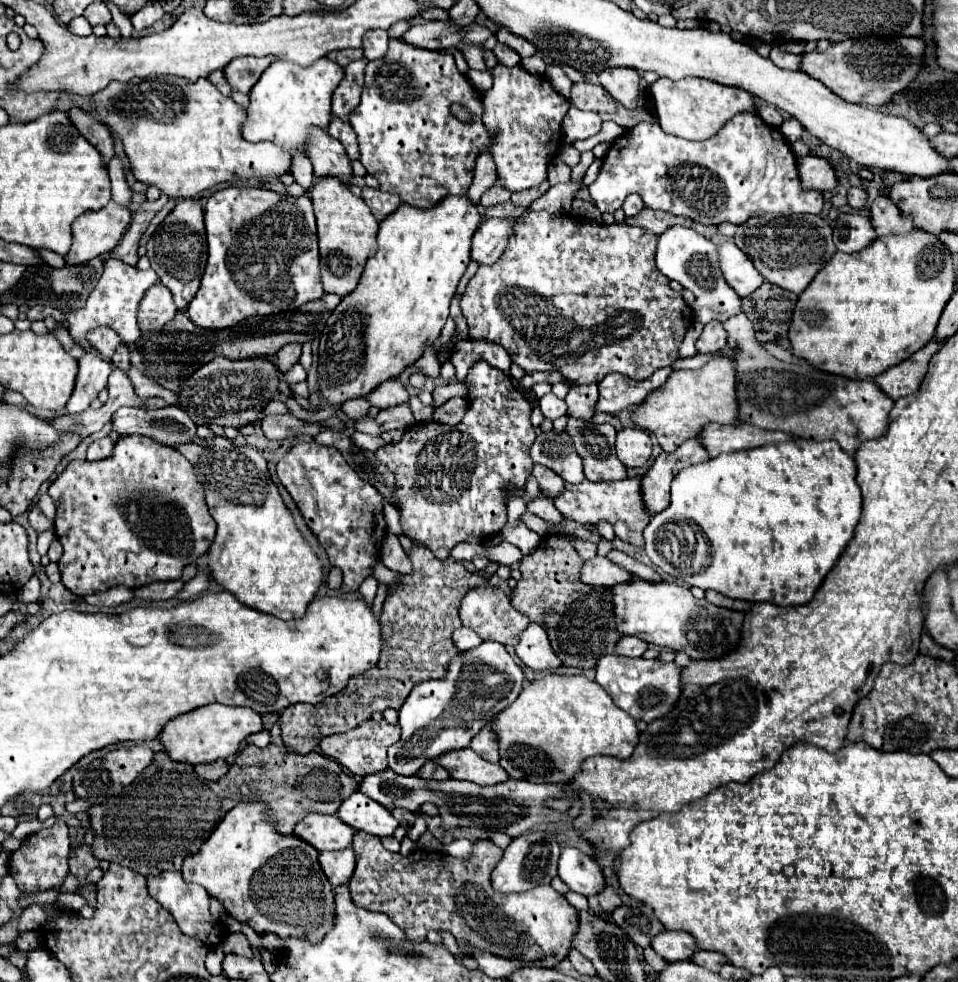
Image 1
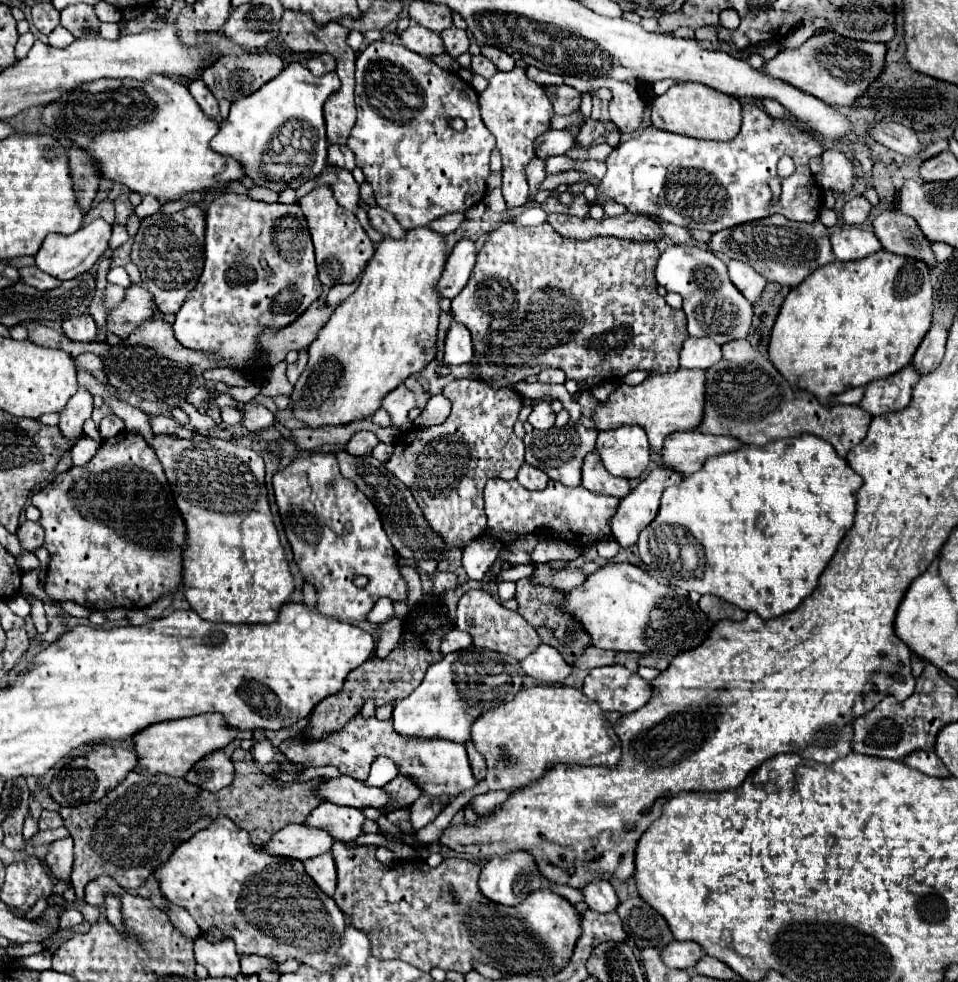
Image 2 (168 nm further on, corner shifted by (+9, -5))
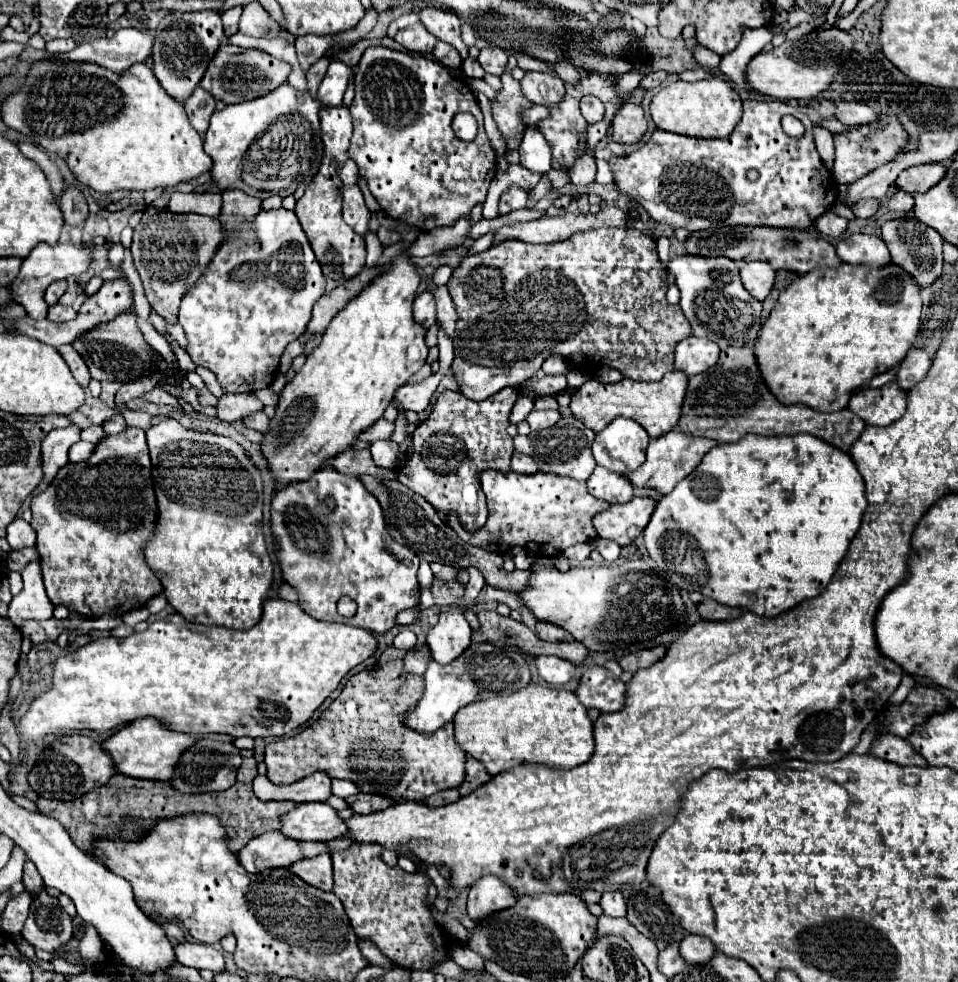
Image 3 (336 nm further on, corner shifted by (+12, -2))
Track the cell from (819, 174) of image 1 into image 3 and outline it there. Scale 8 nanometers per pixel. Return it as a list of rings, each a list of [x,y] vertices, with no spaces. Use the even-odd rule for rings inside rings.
[[[881,114],[877,118],[877,124],[865,124],[865,128],[847,128],[841,134],[833,134],[833,140],[835,140],[833,176],[839,184],[853,184],[855,180],[867,176],[869,172],[887,162],[893,162],[901,152],[905,152],[909,136],[905,128],[901,128],[897,116]]]

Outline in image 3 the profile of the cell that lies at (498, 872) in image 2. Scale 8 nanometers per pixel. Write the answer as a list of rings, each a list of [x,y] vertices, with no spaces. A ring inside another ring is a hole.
[[[485,876],[475,886],[471,886],[467,912],[469,918],[481,920],[481,916],[491,916],[493,912],[509,908],[515,902],[517,900],[513,896],[513,890],[505,882],[501,882],[495,876]]]

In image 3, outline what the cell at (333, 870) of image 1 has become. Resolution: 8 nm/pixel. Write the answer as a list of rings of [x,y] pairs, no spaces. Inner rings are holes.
[[[327,852],[291,864],[291,872],[319,890],[329,892],[333,888],[333,868],[331,868],[331,856]]]

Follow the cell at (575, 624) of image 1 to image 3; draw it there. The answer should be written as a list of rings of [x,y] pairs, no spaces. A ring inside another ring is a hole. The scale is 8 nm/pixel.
[[[537,622],[537,636],[545,642],[573,642],[573,636],[569,636],[569,632],[549,622]]]

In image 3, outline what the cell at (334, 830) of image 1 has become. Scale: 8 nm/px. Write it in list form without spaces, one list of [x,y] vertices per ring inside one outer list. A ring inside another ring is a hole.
[[[267,832],[249,840],[249,844],[237,852],[237,858],[241,858],[241,866],[247,872],[257,874],[261,868],[289,868],[293,862],[301,860],[303,854],[297,840],[281,832]]]

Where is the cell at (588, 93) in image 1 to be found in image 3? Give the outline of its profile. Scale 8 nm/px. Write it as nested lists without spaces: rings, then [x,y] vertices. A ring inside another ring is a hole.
[[[527,72],[521,78],[521,92],[533,104],[555,106],[565,96],[565,84],[559,76],[547,72]]]

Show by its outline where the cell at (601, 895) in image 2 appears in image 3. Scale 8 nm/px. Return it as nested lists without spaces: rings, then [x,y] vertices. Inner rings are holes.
[[[603,892],[603,898],[599,904],[607,916],[625,916],[627,912],[621,892]]]

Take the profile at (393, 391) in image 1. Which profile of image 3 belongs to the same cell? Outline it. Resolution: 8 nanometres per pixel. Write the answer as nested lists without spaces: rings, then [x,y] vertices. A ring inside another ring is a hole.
[[[435,374],[435,376],[429,376],[427,380],[423,380],[421,384],[405,384],[397,390],[395,398],[399,400],[399,404],[405,408],[405,410],[415,410],[415,412],[423,412],[429,404],[431,404],[431,396],[435,392],[435,388],[439,386],[439,380],[443,376]]]

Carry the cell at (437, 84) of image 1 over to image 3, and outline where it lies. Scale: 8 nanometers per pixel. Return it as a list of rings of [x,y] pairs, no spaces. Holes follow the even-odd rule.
[[[383,46],[367,48],[355,66],[355,100],[349,112],[353,118],[349,158],[359,166],[359,174],[367,182],[371,194],[393,220],[429,232],[433,228],[453,226],[459,218],[469,216],[477,204],[485,202],[489,182],[497,170],[497,158],[483,130],[483,114],[471,88],[453,78],[437,60],[423,56],[415,58],[407,52]],[[459,112],[469,112],[477,118],[479,132],[473,142],[463,142],[453,134],[451,122]]]

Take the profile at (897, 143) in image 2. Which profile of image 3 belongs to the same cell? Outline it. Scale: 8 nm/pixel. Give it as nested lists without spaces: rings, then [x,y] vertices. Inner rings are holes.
[[[839,102],[835,110],[835,118],[843,122],[845,126],[859,126],[859,124],[871,124],[877,120],[877,114],[867,104],[857,102]]]

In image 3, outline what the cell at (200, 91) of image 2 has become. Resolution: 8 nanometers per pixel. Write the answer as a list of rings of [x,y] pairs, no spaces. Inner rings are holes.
[[[201,86],[195,88],[195,92],[189,96],[189,100],[185,100],[185,112],[189,116],[189,122],[193,124],[193,128],[203,134],[209,126],[209,118],[215,112],[215,98],[209,96],[209,92],[205,92]]]

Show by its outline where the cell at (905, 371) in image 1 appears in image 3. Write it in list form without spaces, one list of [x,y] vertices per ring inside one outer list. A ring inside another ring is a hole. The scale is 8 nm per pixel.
[[[889,382],[883,388],[867,388],[853,394],[847,408],[869,426],[889,426],[905,414],[907,394],[899,390],[897,382]]]

